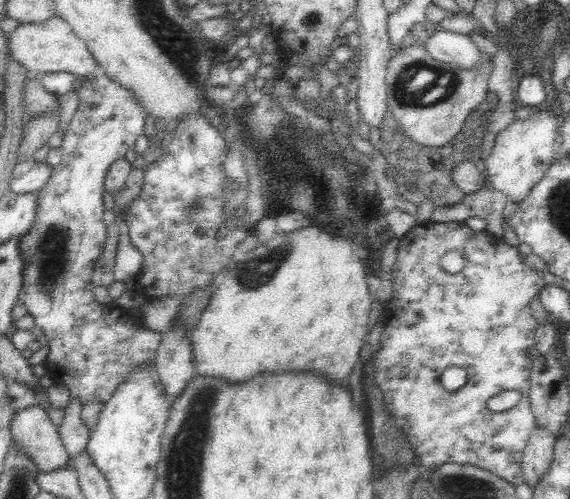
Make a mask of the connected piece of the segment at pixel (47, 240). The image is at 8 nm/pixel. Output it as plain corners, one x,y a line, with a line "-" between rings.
105,75
85,78
78,92
78,108
60,146
63,154
61,164
52,171
47,183
37,192
33,225
17,241
17,250
23,264
18,301
27,308
34,325
40,327
46,338
49,351
42,370
51,375
55,385
62,384
68,388
69,402
77,398
81,406
93,400
104,405
135,368
142,368
154,361
164,333
143,327
143,303
136,312
134,307
125,308
115,301
101,304
95,301
92,293
93,266
103,253
107,241
108,225
103,219
103,193
106,191
104,179
112,164
125,159
143,134
145,112
131,91
110,81

